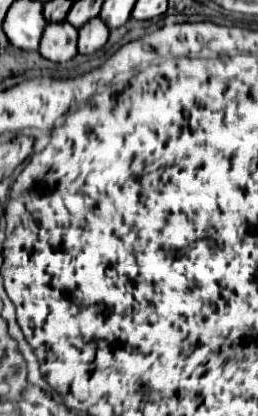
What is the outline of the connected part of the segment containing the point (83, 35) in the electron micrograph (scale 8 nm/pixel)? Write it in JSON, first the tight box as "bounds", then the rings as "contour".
{"bounds":[79,18,109,54],"contour":[[[91,18],[85,26],[79,30],[79,52],[81,54],[93,54],[97,52],[109,38],[109,28],[101,18]]]}

